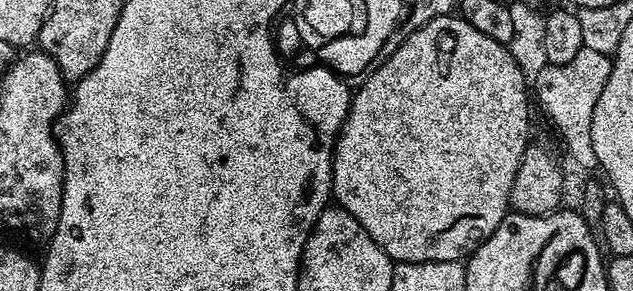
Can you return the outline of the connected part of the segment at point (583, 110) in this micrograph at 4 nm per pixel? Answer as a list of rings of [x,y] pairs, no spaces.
[[[583,47],[572,60],[565,65],[544,65],[537,80],[533,82],[533,92],[540,104],[561,134],[572,160],[585,170],[595,170],[599,161],[592,144],[593,111],[608,83],[612,71],[612,57],[605,53]]]

